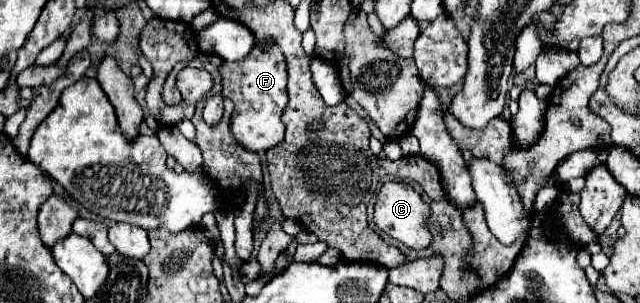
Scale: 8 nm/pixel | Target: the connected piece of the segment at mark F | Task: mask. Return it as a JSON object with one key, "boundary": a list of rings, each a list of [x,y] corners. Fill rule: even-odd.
{"boundary":[[[272,42],[262,46],[254,44],[252,52],[238,62],[222,62],[222,94],[234,102],[234,114],[230,122],[230,132],[236,142],[252,152],[262,152],[272,146],[278,146],[284,140],[284,124],[280,122],[282,110],[286,108],[286,62],[284,54]]]}

